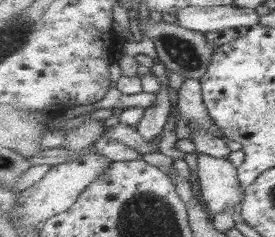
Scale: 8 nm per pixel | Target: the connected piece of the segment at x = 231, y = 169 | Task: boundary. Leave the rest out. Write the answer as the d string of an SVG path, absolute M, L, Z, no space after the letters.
M197 153L196 174L204 204L214 216L233 210L235 221L243 220L240 211L246 188L240 185L238 167L227 158Z

